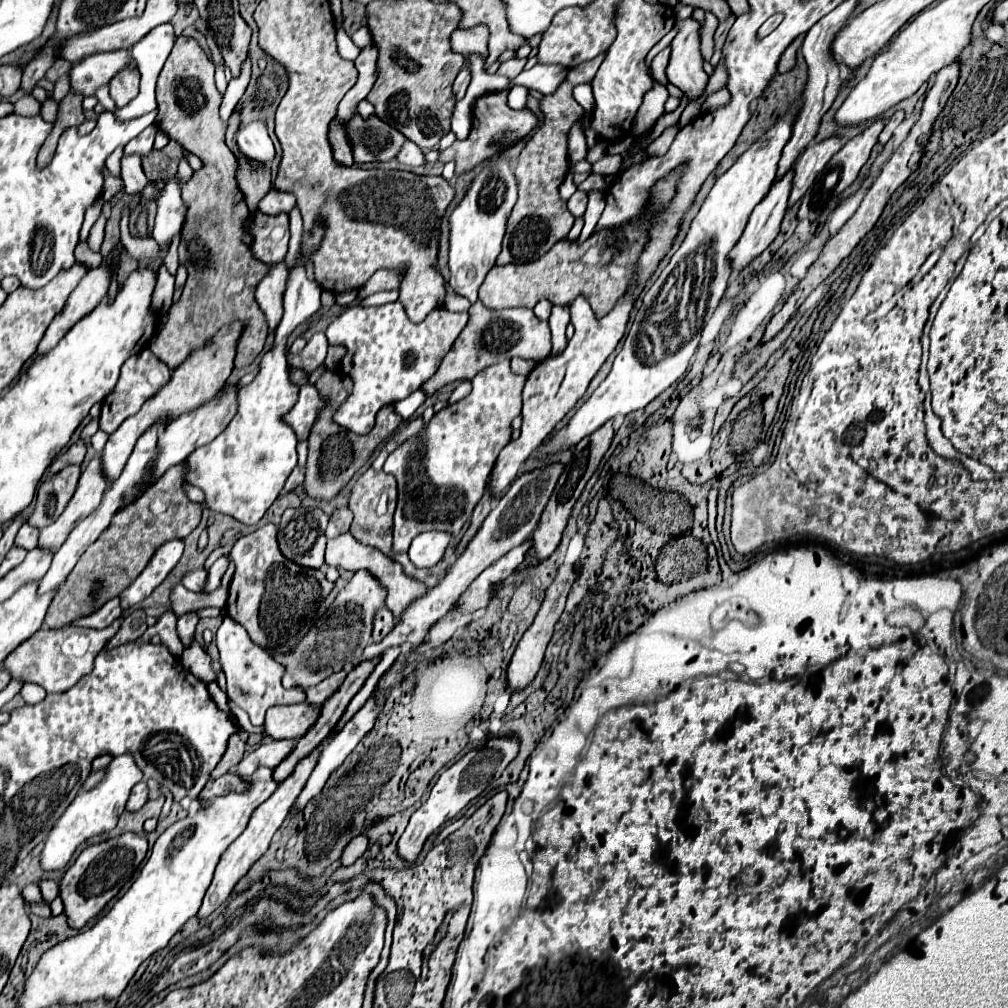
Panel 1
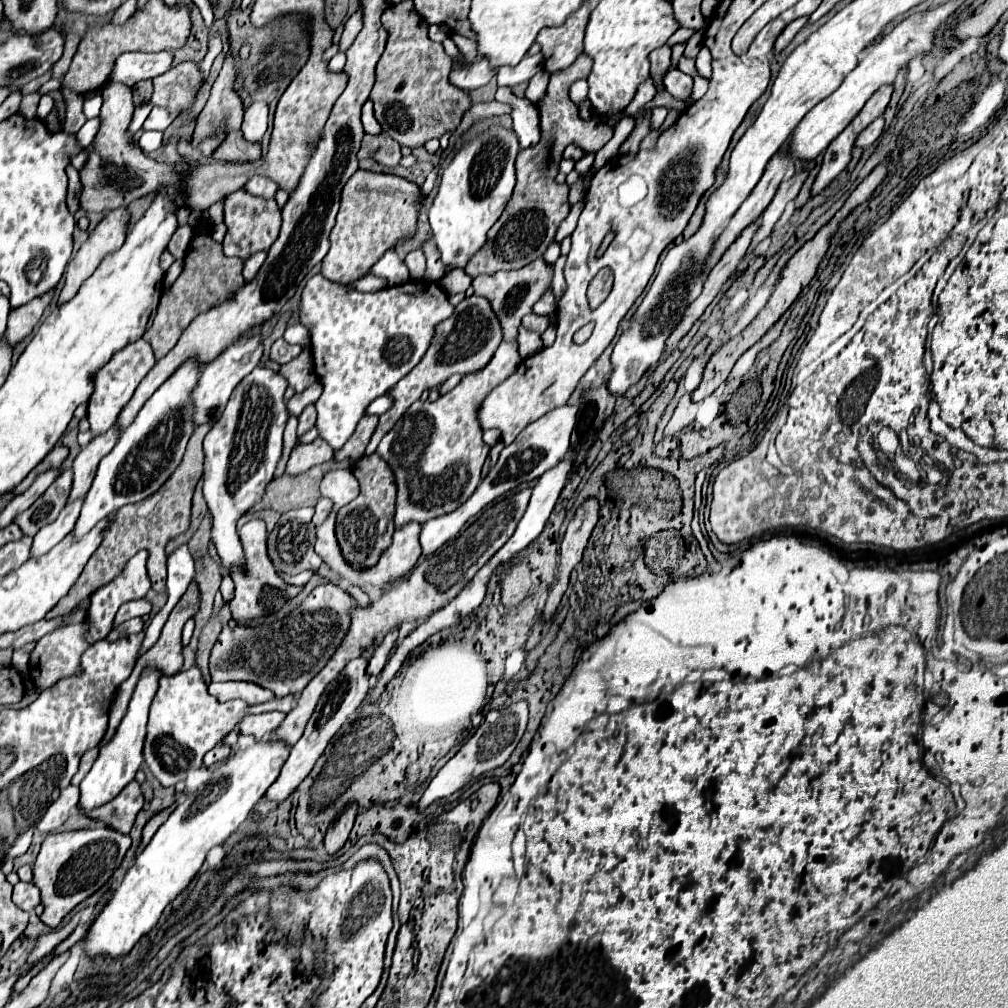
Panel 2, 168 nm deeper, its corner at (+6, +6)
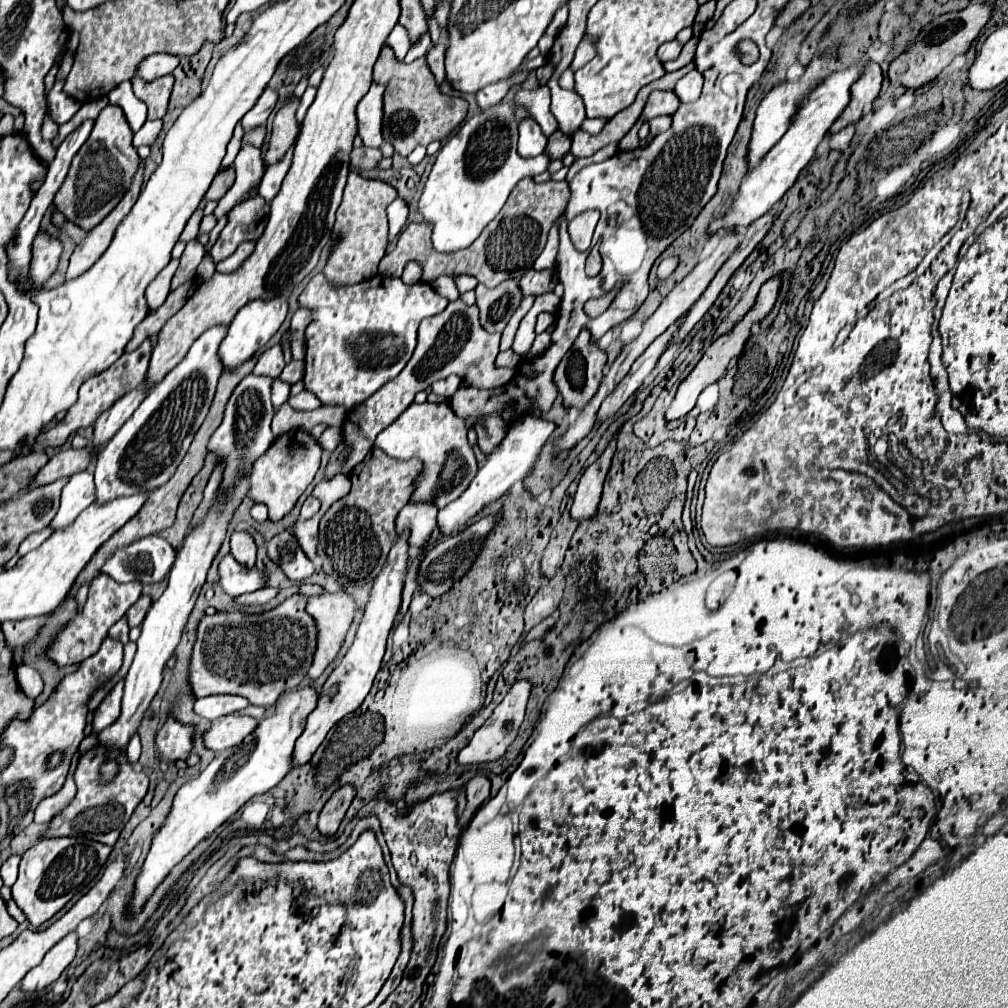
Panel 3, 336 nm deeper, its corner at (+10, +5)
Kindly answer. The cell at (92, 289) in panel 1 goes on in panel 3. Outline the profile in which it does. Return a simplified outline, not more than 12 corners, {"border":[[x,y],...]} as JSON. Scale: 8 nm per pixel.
{"border":[[143,162],[131,190],[77,244],[67,280],[89,270],[139,198]]}

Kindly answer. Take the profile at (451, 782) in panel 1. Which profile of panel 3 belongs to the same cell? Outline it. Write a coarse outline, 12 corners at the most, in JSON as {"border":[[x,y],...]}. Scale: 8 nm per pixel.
{"border":[[515,682],[459,752],[457,764],[499,760],[517,738],[531,684]]}

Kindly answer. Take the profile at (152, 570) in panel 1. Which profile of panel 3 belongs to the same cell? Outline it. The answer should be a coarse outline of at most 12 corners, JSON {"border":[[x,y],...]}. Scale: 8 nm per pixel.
{"border":[[107,574],[57,636],[49,656],[79,664],[139,600],[141,582]]}

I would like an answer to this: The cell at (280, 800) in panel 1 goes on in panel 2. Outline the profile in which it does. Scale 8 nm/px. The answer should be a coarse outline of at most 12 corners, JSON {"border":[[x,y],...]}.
{"border":[[371,649],[327,685],[269,799],[309,775],[369,691]]}

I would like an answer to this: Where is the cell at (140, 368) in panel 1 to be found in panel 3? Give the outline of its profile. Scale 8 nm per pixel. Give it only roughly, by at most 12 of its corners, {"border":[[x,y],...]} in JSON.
{"border":[[151,342],[85,380],[63,422],[37,438],[61,446],[93,426],[147,372]]}

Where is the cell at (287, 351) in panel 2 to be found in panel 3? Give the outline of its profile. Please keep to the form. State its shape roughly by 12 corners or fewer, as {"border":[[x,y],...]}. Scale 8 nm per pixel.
{"border":[[281,344],[259,356],[253,374],[277,378],[285,368]]}

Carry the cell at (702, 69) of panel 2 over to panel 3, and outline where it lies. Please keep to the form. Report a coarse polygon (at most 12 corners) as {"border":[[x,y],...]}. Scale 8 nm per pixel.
{"border":[[687,72],[675,86],[681,102],[695,102],[703,88],[703,74]]}

